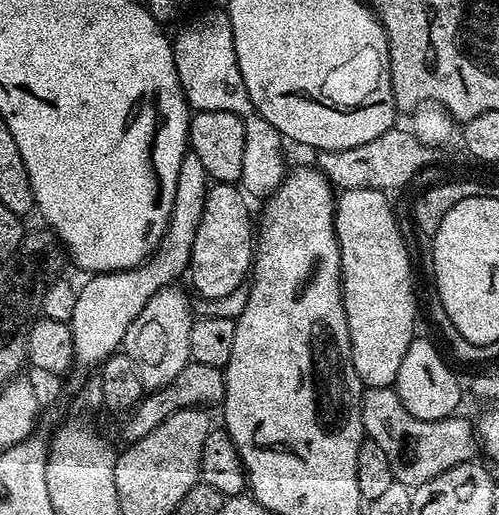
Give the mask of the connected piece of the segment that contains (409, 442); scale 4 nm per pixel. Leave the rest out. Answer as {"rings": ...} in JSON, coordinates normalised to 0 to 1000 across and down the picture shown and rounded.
{"rings":[[[743,751],[725,763],[725,835],[731,850],[762,864],[762,874],[778,887],[778,903],[786,903],[792,932],[824,950],[882,926],[882,918],[914,903],[944,897],[956,885],[950,882],[960,882],[962,854],[952,823],[918,812],[916,804],[874,817],[826,810],[826,802],[810,794],[788,751]]]}

